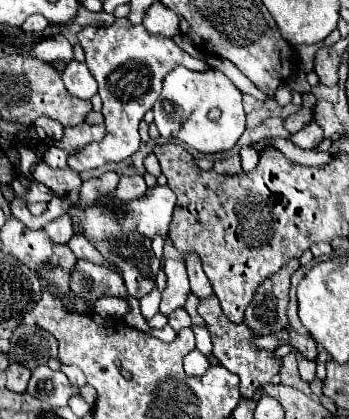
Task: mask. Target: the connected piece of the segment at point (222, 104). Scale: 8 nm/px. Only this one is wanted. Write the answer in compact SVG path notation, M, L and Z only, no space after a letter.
M176 66L164 78L162 94L158 96L152 112L160 136L182 140L202 154L230 150L244 132L242 92L230 82L226 74L216 68L194 72L184 66Z

